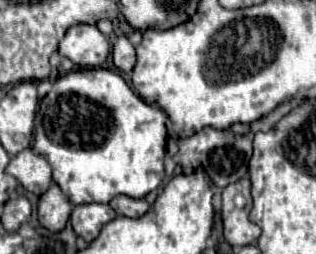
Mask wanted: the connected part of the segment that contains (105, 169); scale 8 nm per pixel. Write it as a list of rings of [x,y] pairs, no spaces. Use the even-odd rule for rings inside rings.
[[[101,67],[81,68],[60,76],[48,96],[40,102],[34,122],[32,150],[48,158],[54,182],[62,188],[72,204],[108,204],[110,198],[118,194],[144,198],[150,190],[158,188],[164,178],[164,122],[166,114],[158,106],[150,106],[140,96],[136,96],[118,72]]]

